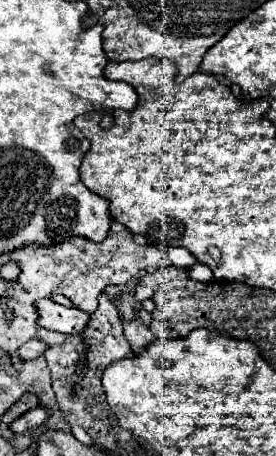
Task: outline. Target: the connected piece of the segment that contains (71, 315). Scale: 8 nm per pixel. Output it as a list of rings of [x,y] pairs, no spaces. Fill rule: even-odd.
[[[40,299],[38,307],[40,307],[40,327],[52,329],[52,331],[78,335],[80,331],[84,331],[84,327],[90,321],[90,313],[62,307],[50,299]]]

